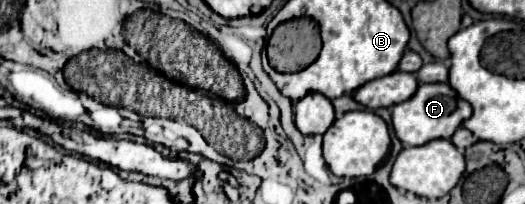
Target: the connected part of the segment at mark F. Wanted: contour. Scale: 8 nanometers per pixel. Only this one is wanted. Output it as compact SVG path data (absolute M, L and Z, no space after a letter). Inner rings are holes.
M426 83L426 85L420 85L416 95L412 95L408 101L394 105L392 127L404 147L416 147L432 139L450 139L454 131L470 115L472 115L470 103L464 101L448 83Z

